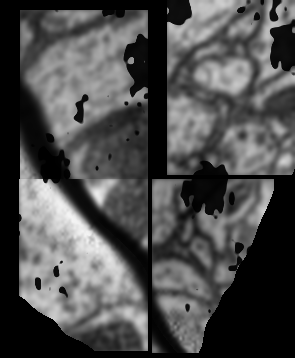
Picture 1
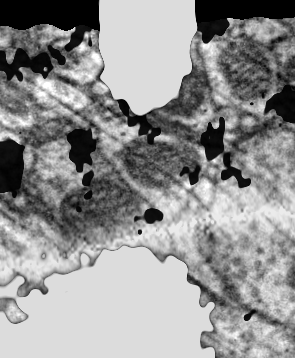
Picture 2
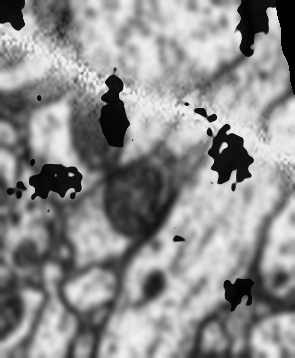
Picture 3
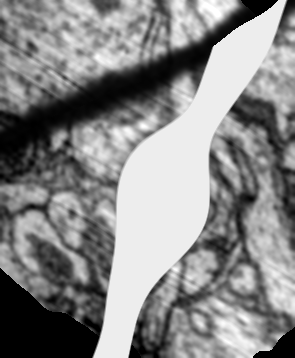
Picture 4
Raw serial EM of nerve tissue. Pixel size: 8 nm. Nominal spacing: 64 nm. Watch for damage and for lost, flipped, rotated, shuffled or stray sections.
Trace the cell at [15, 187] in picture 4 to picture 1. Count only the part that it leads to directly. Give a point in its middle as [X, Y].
[198, 249]

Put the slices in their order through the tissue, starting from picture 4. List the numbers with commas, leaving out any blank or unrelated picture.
4, 2, 1, 3

